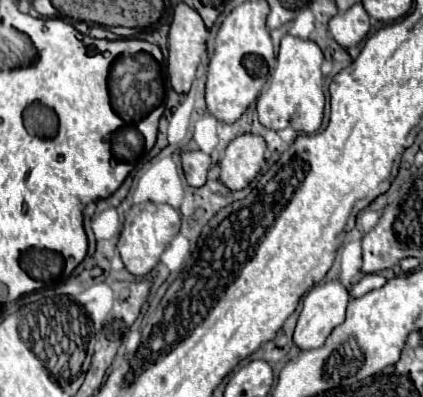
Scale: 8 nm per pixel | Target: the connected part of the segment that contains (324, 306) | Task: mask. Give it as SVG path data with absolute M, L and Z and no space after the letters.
M337 280L315 286L303 300L303 310L297 320L293 342L299 350L323 346L335 326L345 320L349 296Z

